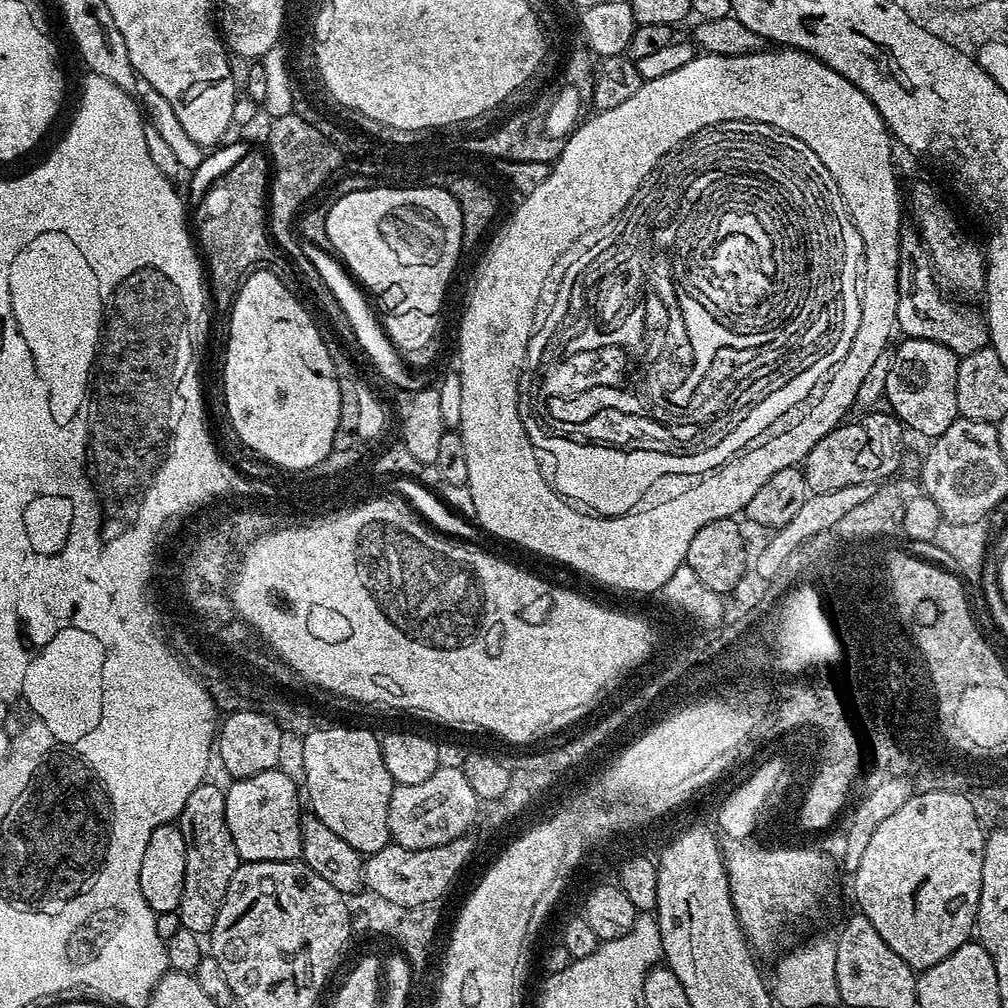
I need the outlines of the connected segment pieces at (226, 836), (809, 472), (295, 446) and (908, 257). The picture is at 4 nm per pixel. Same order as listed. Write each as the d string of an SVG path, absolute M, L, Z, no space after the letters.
M205 782L186 798L186 806L182 806L178 817L180 833L184 835L186 846L186 874L182 878L182 898L178 909L179 927L197 934L211 933L214 922L218 918L218 910L222 910L222 898L226 898L226 886L230 886L230 878L234 878L234 870L242 863L238 850L234 846L234 838L230 838L230 826L226 826L225 789L216 784Z
M880 410L869 411L853 424L851 422L839 424L833 432L826 434L826 438L822 438L822 442L818 442L818 446L814 446L814 450L810 450L810 454L804 459L802 471L813 493L841 490L843 487L859 484L875 485L878 480L884 480L887 476L895 474L896 467L900 464L900 439L906 432L895 416L887 411L884 411L885 413L878 411Z
M259 272L250 274L246 282L238 290L236 301L232 303L230 319L228 324L228 353L224 356L224 404L228 407L228 420L236 431L236 436L252 452L257 452L264 460L269 460L269 465L290 472L306 471L315 468L333 451L335 432L338 430L340 420L339 382L335 376L334 366L331 365L330 355L325 337L320 337L312 316L300 305L300 300L280 281L281 277L275 272Z
M904 226L900 230L900 269L898 270L898 318L896 326L905 337L914 340L929 340L938 342L946 346L951 352L956 353L957 357L964 357L972 354L976 350L982 350L989 347L990 337L988 335L988 325L985 317L980 316L972 308L967 308L967 303L959 299L951 298L947 300L943 296L941 285L938 283L931 260L928 259L928 250L924 247L924 241L921 240L919 232L915 227Z

